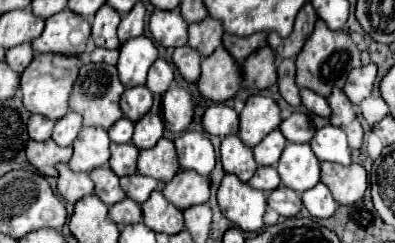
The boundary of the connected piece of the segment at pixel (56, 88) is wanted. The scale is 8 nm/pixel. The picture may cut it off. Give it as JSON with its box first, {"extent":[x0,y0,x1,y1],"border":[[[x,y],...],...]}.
{"extent":[22,54,82,120],"border":[[[36,54],[30,66],[22,72],[22,102],[26,110],[32,114],[42,114],[52,120],[60,120],[68,112],[68,98],[72,92],[72,86],[78,80],[78,70],[82,66],[80,56],[68,56],[68,54]]]}

